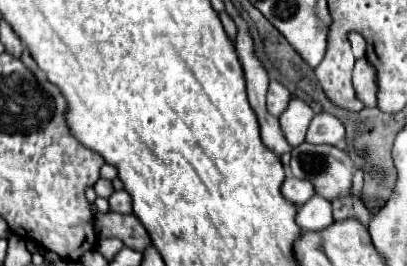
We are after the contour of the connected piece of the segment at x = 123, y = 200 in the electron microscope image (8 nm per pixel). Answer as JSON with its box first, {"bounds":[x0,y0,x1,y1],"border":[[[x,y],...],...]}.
{"bounds":[109,191,133,213],"border":[[[115,191],[109,197],[109,205],[111,205],[111,211],[115,213],[133,213],[133,201],[127,191]]]}

